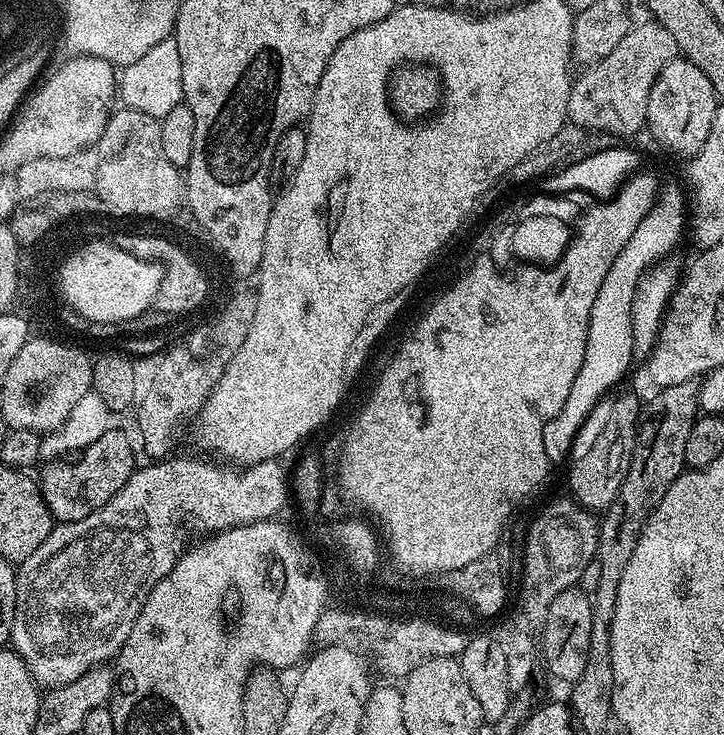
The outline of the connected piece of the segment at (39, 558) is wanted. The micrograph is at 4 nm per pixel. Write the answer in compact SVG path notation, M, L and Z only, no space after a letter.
M164 458L159 462L148 462L148 465L137 467L133 471L132 477L126 482L126 486L122 486L122 490L118 490L118 494L114 494L114 498L110 498L110 502L106 502L98 510L94 510L86 518L81 520L66 520L57 523L50 535L48 540L42 542L42 546L38 546L38 550L34 550L34 554L30 554L30 558L19 561L18 567L15 569L16 573L16 609L14 610L14 626L12 627L12 638L10 641L11 647L20 655L21 658L26 662L26 666L30 670L32 677L36 679L37 685L41 689L47 690L49 688L57 688L58 686L66 686L70 682L74 682L74 678L82 678L82 674L86 674L90 669L103 665L105 662L111 661L113 657L119 653L121 646L126 642L126 638L130 634L130 630L134 626L134 622L138 618L138 614L142 610L142 606L146 602L146 598L152 593L153 586L159 582L162 577L166 574L170 574L170 570L176 565L178 554L183 553L186 548L184 544L184 524L201 524L204 528L212 528L211 530L223 530L225 528L237 528L243 524L249 523L250 517L248 516L252 512L252 492L248 488L244 488L244 472L245 469L240 466L225 466L220 462L213 462L208 458L200 458L204 460L176 460L177 458Z

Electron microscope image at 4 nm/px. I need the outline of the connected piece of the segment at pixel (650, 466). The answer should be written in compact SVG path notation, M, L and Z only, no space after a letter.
M694 379L678 382L678 386L661 388L655 393L657 396L652 400L652 417L639 433L636 451L632 453L632 460L615 496L615 502L605 511L599 523L598 560L604 557L604 548L628 548L628 552L633 553L649 514L665 496L671 484L680 477L681 472L685 471L686 438L690 438L690 430L698 419L699 389L700 380Z

